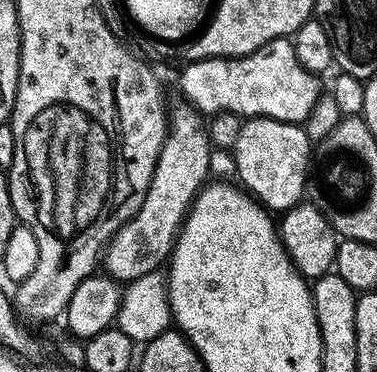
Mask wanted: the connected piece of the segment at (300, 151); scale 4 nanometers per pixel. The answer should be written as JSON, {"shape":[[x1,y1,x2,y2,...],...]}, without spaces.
{"shape":[[270,117,242,120,231,152,236,176,241,176,240,184,266,210,290,209,306,196,311,176,311,142,300,124]]}

